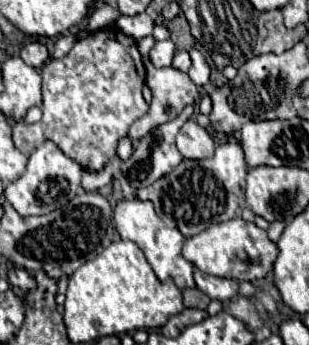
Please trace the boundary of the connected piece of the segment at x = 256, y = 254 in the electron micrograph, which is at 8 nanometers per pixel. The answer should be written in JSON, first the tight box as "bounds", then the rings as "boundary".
{"bounds":[182,219,278,281],"boundary":[[[232,219],[224,221],[222,225],[210,225],[210,229],[204,229],[202,233],[188,237],[182,247],[182,255],[186,257],[186,261],[202,269],[204,273],[236,281],[256,281],[272,271],[278,247],[268,239],[264,229],[244,219]]]}

